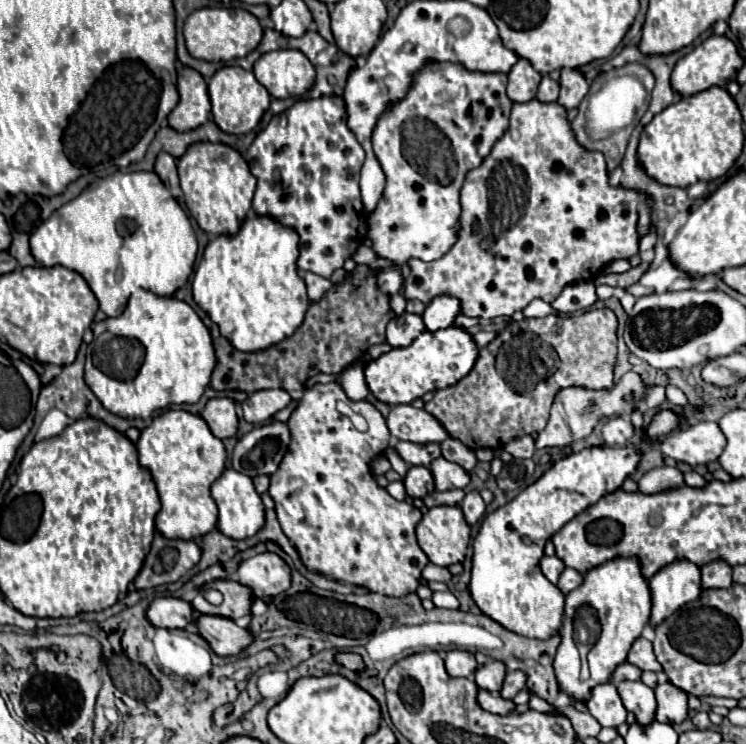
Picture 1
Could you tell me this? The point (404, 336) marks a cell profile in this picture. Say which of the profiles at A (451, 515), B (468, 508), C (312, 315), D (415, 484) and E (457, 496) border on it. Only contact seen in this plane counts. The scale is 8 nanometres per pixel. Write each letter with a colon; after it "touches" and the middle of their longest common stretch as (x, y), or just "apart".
A: apart
B: apart
C: touches (386, 327)
D: apart
E: apart

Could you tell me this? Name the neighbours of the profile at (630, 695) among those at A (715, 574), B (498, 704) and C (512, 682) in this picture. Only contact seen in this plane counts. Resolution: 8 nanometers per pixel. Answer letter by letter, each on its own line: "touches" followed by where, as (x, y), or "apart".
A: apart
B: apart
C: apart

